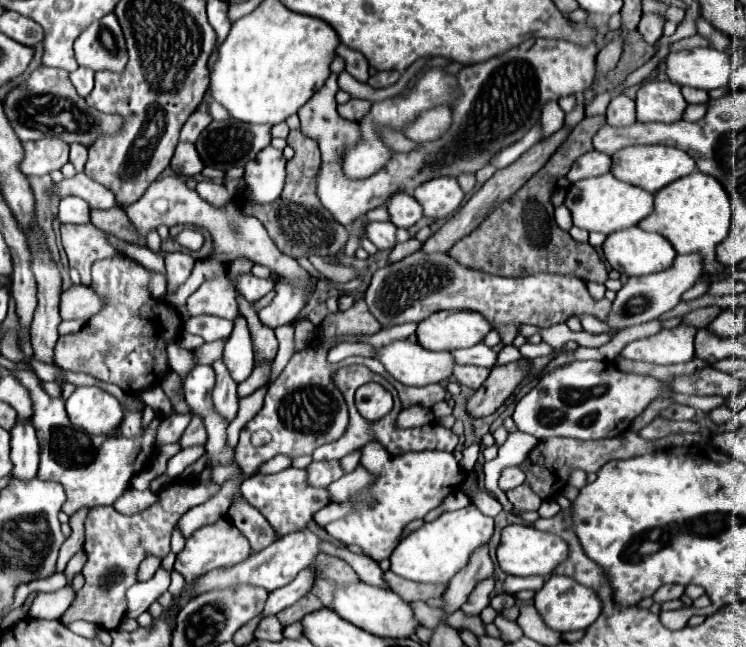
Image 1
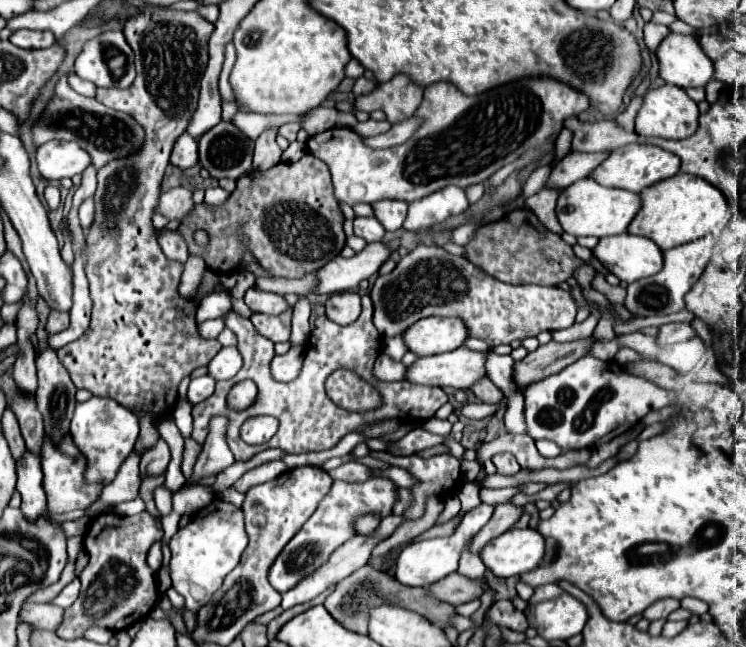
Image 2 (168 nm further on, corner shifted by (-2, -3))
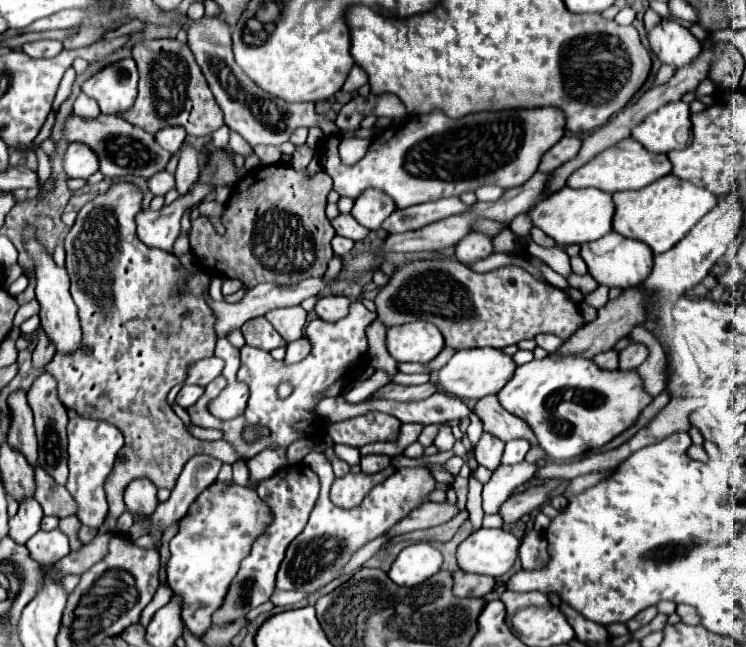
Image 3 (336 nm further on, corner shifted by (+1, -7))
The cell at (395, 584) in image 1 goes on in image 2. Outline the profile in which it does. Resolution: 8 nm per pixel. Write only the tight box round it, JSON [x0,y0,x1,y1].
[426,573,482,605]

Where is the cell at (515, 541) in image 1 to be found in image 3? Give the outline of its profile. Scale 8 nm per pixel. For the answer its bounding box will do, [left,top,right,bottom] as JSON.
[457,527,519,577]

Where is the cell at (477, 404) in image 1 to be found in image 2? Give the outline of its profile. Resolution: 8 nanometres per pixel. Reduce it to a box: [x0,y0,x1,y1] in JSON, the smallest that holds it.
[514,339,594,387]

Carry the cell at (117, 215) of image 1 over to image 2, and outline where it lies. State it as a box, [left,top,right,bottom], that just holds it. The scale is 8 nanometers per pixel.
[178,153,346,279]

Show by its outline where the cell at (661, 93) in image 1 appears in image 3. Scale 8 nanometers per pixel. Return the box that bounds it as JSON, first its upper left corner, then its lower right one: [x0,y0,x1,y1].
[633,101,691,153]

